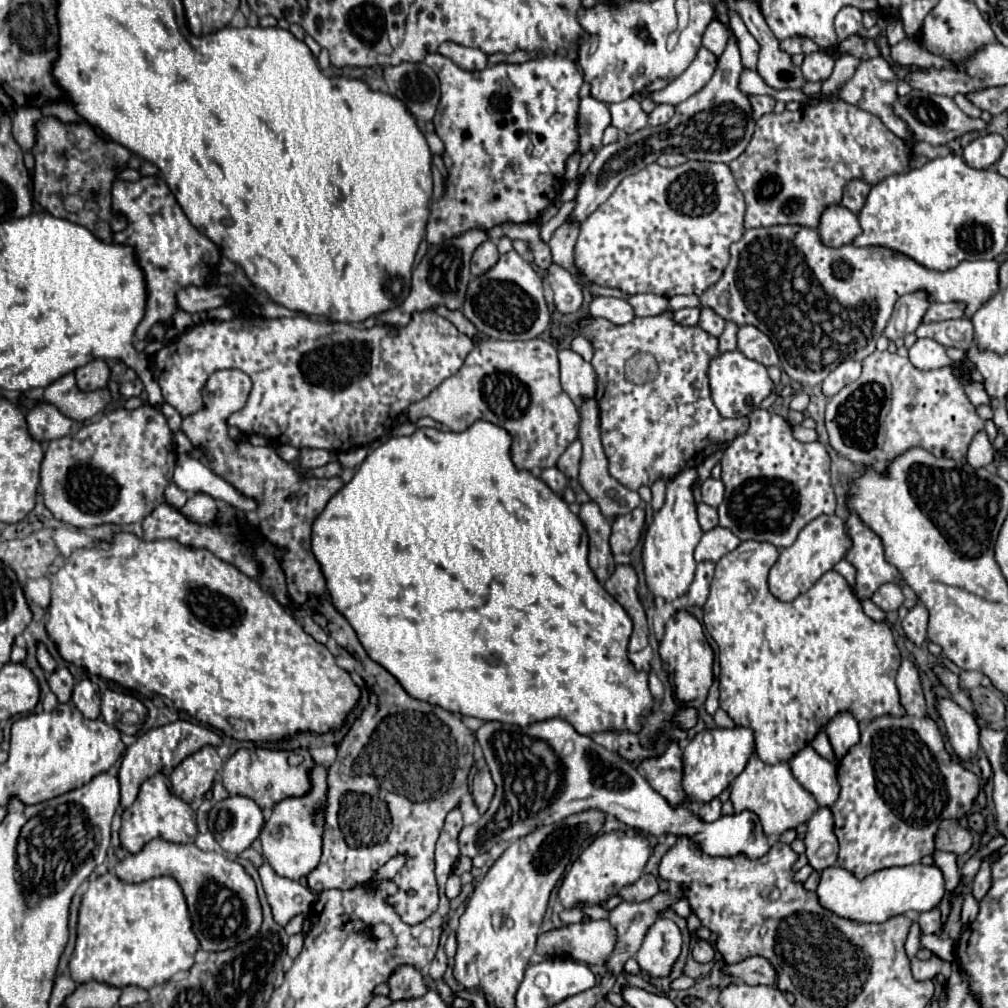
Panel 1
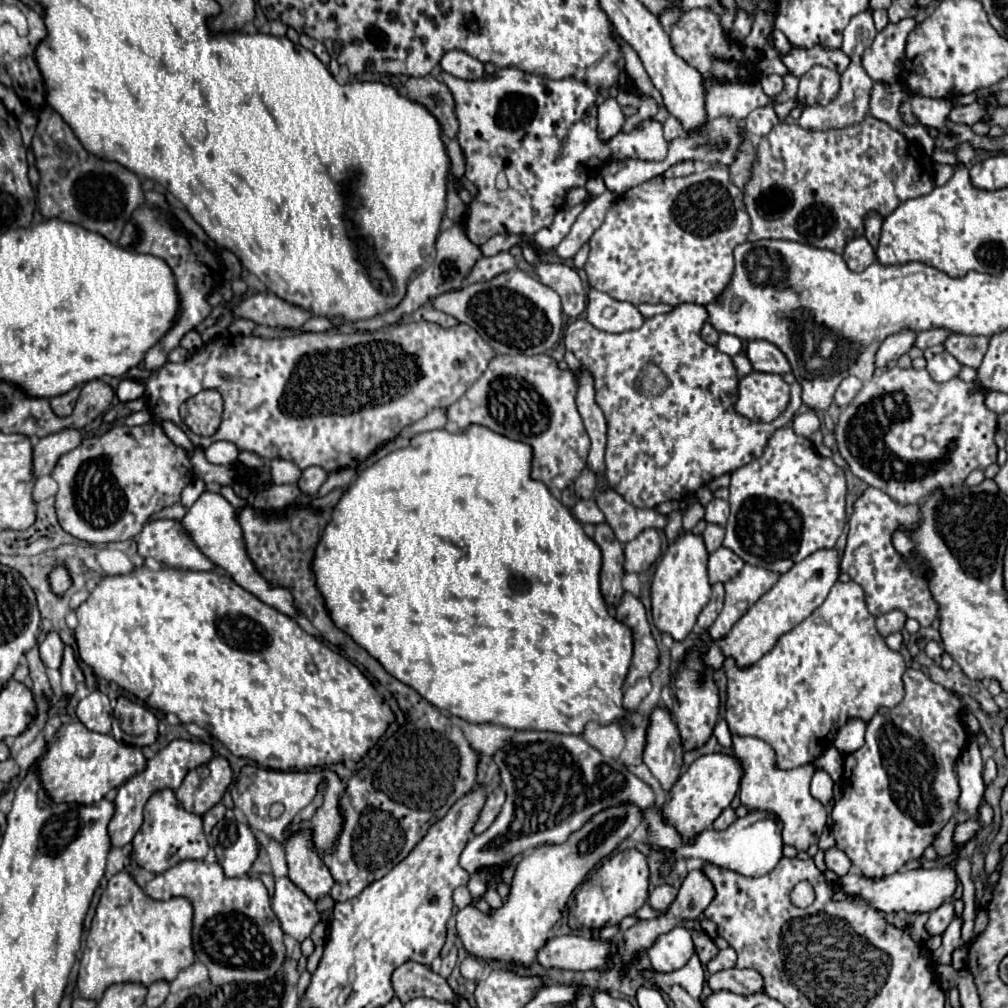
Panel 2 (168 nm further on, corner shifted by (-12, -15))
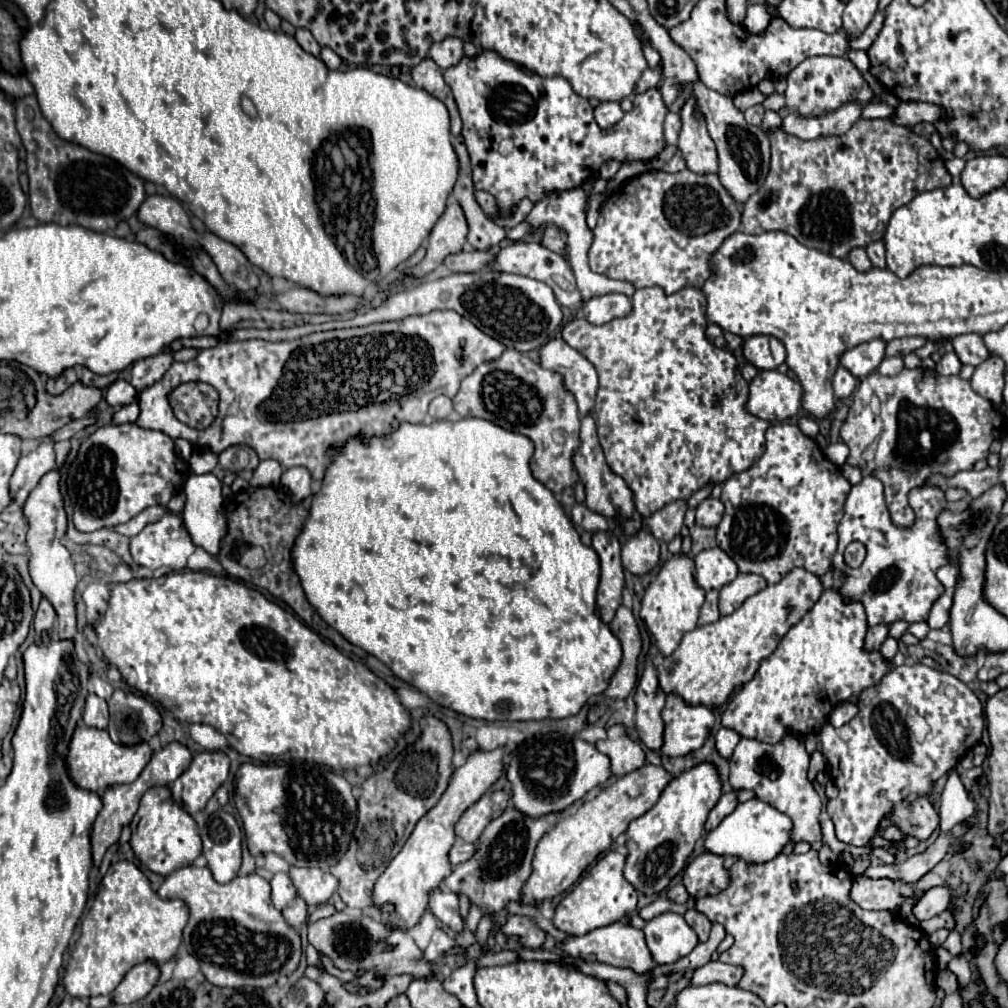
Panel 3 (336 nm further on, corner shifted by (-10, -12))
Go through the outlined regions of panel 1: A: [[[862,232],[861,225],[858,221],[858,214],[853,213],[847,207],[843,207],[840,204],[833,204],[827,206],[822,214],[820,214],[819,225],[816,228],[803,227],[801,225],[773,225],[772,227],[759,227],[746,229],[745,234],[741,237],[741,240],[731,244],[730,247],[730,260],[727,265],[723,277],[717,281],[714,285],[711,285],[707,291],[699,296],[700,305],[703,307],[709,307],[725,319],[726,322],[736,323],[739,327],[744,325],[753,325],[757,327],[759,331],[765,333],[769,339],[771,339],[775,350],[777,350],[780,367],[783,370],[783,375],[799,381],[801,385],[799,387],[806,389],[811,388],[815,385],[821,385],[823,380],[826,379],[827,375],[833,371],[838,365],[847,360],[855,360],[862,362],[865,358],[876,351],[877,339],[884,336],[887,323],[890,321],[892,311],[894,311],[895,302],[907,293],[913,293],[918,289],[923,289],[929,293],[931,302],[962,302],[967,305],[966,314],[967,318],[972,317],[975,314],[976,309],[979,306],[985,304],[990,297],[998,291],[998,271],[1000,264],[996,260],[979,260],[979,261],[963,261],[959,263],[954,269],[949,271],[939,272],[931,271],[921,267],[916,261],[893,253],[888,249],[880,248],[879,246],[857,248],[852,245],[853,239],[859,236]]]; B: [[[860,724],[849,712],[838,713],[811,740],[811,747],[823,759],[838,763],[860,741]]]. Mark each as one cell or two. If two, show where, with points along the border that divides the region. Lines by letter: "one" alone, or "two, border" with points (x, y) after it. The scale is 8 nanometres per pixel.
A: two, border (816, 227), (819, 239), (827, 246), (851, 244)
B: two, border (824, 729), (830, 746), (837, 762)

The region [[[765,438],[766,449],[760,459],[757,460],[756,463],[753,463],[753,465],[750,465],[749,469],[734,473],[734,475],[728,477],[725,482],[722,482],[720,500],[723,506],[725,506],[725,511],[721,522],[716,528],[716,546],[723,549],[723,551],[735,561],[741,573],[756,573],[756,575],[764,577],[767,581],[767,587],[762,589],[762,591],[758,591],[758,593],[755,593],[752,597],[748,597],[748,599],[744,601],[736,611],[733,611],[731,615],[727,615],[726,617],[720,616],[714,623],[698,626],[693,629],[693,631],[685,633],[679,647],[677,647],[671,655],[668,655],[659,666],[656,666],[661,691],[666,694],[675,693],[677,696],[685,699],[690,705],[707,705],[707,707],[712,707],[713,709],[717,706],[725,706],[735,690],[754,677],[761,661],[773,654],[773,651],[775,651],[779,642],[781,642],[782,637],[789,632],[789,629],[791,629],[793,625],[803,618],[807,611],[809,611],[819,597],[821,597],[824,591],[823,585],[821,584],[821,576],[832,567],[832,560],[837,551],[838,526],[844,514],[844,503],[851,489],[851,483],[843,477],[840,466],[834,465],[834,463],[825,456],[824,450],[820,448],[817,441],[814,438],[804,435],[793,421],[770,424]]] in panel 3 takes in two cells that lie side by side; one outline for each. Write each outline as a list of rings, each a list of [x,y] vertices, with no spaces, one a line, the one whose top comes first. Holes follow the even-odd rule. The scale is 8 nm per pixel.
[[[793,421],[770,424],[765,438],[766,449],[760,459],[722,482],[720,500],[725,511],[716,528],[716,546],[735,561],[741,573],[761,575],[767,584],[778,583],[794,568],[807,569],[821,578],[832,567],[838,546],[838,526],[852,485],[843,477],[840,466],[825,456],[817,441],[804,435]]]
[[[791,569],[778,583],[767,584],[765,589],[748,597],[731,615],[720,616],[714,623],[698,626],[693,631],[685,633],[679,647],[656,666],[661,691],[666,694],[675,693],[690,705],[707,705],[713,709],[725,706],[735,690],[754,677],[761,661],[773,654],[782,637],[821,597],[824,591],[821,583],[821,578],[807,569]]]

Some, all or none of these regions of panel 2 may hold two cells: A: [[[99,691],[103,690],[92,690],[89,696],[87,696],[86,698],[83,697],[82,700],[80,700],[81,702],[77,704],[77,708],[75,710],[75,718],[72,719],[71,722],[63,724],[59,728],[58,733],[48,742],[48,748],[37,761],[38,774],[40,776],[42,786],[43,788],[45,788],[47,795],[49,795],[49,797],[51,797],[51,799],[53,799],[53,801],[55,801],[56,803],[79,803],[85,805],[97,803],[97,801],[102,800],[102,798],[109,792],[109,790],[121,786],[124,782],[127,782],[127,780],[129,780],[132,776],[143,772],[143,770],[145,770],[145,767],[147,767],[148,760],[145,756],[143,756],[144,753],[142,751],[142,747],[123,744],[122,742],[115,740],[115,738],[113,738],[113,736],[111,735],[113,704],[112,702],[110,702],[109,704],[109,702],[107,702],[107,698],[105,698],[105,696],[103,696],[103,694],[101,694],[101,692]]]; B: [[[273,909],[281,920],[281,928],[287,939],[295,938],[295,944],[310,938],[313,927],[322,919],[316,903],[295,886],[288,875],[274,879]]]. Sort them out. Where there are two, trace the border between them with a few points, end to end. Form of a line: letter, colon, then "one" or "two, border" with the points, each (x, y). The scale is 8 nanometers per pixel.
A: two, border (75, 718), (78, 718), (92, 731), (110, 734)
B: one

